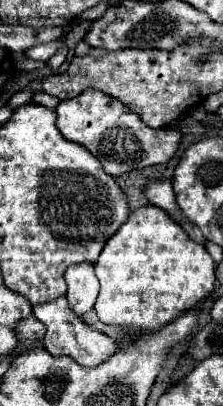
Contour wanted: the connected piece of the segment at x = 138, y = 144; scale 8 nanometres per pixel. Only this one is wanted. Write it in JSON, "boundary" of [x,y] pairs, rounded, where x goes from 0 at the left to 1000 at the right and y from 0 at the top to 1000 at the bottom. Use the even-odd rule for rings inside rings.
{"boundary":[[[377,222],[377,232],[350,232],[341,241],[278,246],[251,261],[251,281],[251,310],[278,335],[404,369],[502,433],[547,433],[592,419],[753,399],[789,379],[816,345],[807,325],[664,315],[574,261],[448,222]]]}

